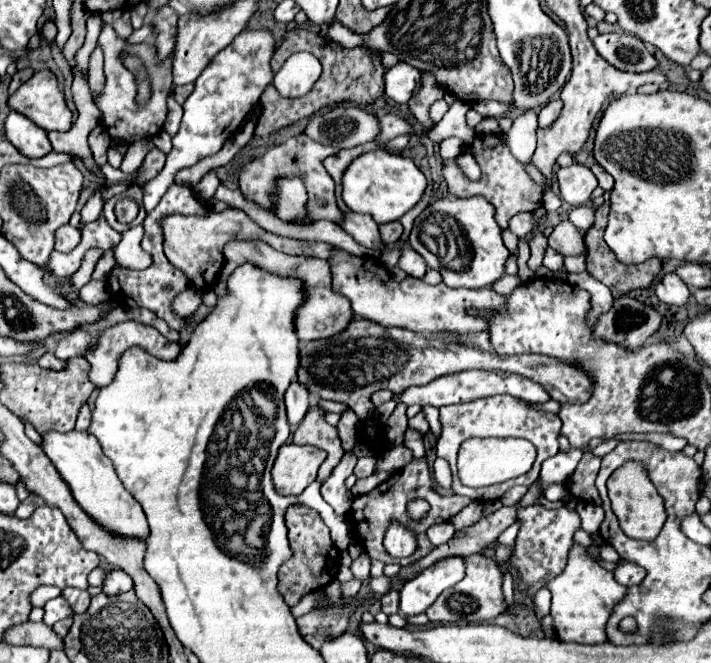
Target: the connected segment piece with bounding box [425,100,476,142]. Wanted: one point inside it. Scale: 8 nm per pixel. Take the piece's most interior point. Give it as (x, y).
(452, 124)

